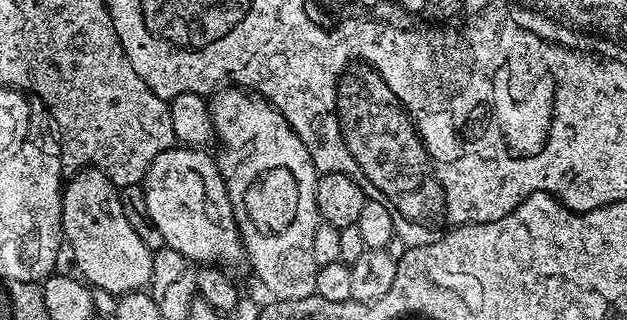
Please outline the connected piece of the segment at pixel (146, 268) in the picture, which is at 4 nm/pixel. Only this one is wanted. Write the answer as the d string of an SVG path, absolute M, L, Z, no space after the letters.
M84 167L74 176L63 187L63 236L79 268L78 276L103 293L122 295L146 290L151 284L153 251L141 243L141 235L125 219L119 189L101 169Z

